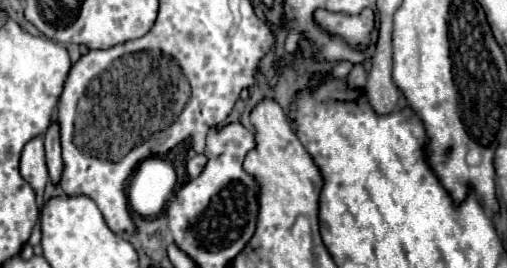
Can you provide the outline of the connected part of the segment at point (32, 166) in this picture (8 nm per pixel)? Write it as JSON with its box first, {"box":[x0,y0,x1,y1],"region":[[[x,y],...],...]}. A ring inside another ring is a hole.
{"box":[19,137,49,210],"region":[[[35,137],[31,139],[23,151],[21,151],[21,161],[19,161],[19,171],[21,177],[35,189],[36,203],[41,210],[44,204],[43,193],[49,175],[47,175],[47,165],[45,165],[45,151],[43,151],[43,139]]]}

